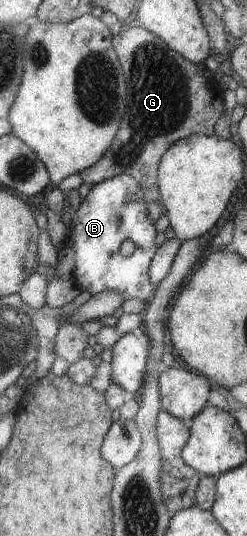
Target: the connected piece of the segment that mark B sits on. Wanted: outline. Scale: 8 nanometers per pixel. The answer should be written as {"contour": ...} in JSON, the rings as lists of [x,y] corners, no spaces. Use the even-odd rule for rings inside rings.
{"contour":[[[119,174],[93,184],[80,201],[80,206],[73,215],[73,233],[71,236],[69,231],[68,237],[75,250],[71,278],[76,283],[76,291],[86,291],[93,295],[103,290],[117,290],[124,295],[125,300],[135,298],[143,302],[152,297],[156,285],[149,281],[148,267],[157,249],[157,229],[147,217],[147,203],[141,195],[142,185],[136,179]],[[129,193],[138,198],[127,203]],[[125,239],[130,239],[136,248],[129,257],[119,254],[119,245]]]}

